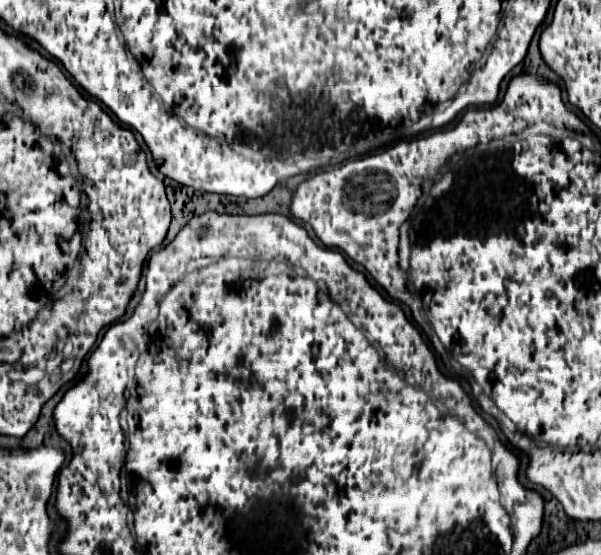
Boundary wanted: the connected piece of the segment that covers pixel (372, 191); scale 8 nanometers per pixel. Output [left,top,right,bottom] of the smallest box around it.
[291,74,585,308]

